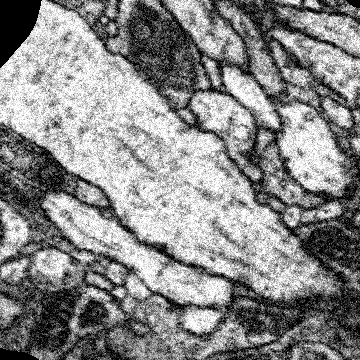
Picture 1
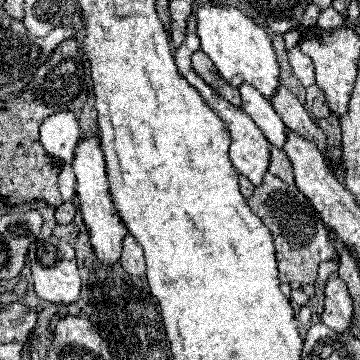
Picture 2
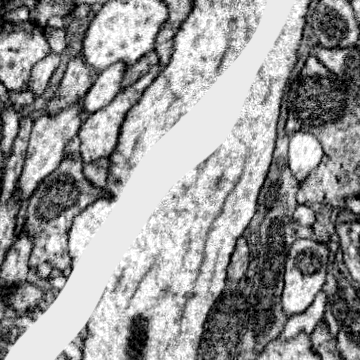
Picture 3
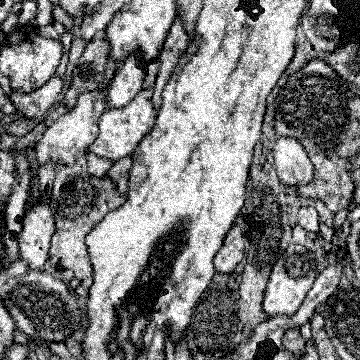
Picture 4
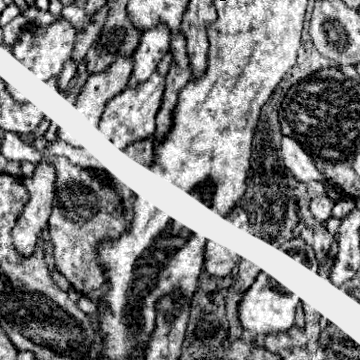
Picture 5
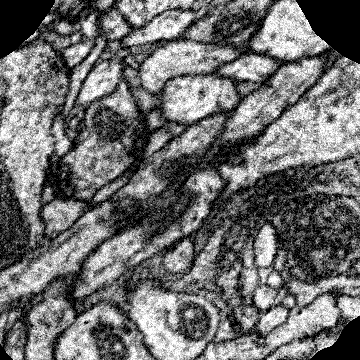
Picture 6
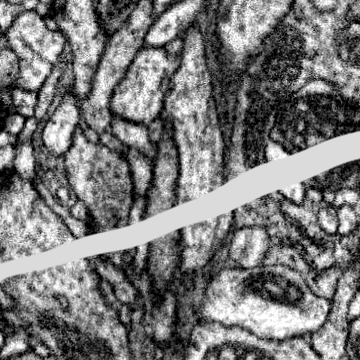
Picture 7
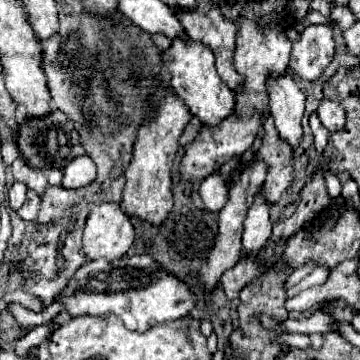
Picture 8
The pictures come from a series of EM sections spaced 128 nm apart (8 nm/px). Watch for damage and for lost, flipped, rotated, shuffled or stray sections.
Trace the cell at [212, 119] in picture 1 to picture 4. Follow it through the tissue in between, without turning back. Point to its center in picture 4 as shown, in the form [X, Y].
[121, 129]

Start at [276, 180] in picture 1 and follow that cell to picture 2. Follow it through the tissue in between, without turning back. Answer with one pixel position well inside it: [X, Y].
[200, 63]

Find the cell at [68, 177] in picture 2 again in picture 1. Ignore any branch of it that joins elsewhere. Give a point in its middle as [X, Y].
[134, 287]

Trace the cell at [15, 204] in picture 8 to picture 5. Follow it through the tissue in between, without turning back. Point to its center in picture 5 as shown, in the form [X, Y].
[349, 259]

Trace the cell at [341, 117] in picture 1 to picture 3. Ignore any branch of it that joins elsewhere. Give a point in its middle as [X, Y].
[40, 77]

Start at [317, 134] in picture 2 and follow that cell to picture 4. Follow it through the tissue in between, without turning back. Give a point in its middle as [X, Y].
[94, 72]

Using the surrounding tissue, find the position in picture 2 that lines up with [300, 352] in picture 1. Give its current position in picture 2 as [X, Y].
[54, 11]

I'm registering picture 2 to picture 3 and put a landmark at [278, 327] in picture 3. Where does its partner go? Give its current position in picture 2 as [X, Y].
[90, 322]

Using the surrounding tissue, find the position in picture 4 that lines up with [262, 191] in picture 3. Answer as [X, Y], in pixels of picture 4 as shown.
[252, 185]

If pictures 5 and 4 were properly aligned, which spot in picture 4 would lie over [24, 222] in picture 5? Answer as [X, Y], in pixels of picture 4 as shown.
[31, 212]

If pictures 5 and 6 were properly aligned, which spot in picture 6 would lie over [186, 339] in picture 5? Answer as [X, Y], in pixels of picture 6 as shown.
[95, 298]

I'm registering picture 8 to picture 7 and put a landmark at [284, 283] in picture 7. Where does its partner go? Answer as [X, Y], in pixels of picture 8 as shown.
[79, 273]

